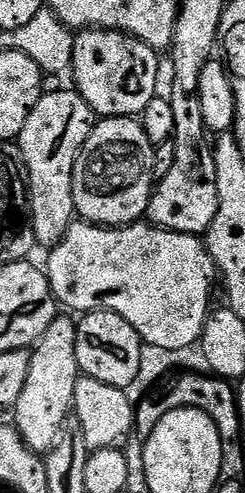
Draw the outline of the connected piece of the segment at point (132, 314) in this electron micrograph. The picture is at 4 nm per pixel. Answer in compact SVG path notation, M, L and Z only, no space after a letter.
M72 222L67 233L61 238L61 242L54 245L48 252L51 253L47 256L47 264L45 263L47 281L51 283L51 293L55 295L56 301L62 307L64 304L65 307L79 312L78 314L89 312L112 312L117 314L121 318L125 318L125 322L129 322L129 326L133 326L133 330L137 330L139 339L143 341L144 345L151 347L152 344L153 347L160 348L163 352L183 352L186 348L193 347L194 349L200 343L207 317L213 311L211 291L214 290L215 284L217 288L217 269L213 258L209 254L206 243L200 237L181 234L173 230L165 230L150 222L125 224L122 228L104 228L102 224Z

